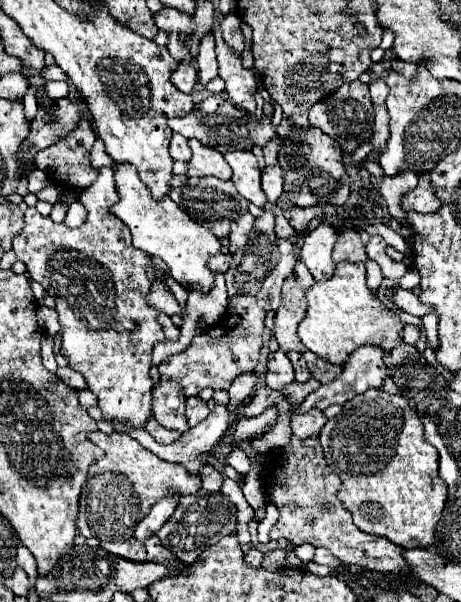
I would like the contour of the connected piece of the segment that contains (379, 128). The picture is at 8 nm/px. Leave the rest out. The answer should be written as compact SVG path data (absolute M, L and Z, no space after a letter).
M374 106L374 134L372 134L372 156L368 156L368 160L376 160L376 154L380 154L380 150L384 148L384 142L388 142L388 112L386 106Z

